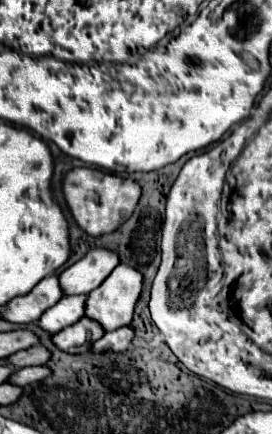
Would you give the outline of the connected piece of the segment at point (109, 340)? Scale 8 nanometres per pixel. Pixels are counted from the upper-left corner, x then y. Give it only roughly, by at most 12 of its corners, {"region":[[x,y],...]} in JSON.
{"region":[[130,325],[104,333],[92,351],[126,351],[134,329]]}

